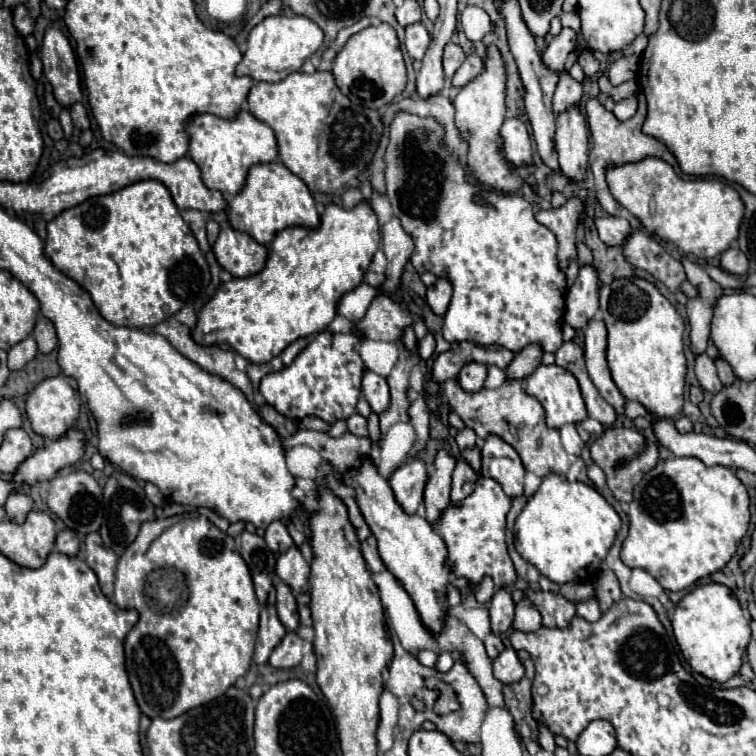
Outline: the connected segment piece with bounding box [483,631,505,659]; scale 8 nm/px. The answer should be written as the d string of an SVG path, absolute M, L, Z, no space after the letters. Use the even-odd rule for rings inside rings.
M491 631L487 637L485 637L485 641L483 641L483 643L485 643L487 655L489 655L491 659L495 659L495 657L497 657L497 655L499 655L499 653L505 649L505 647L503 647L503 643L501 643L501 639L499 639L499 637L497 637L493 631Z

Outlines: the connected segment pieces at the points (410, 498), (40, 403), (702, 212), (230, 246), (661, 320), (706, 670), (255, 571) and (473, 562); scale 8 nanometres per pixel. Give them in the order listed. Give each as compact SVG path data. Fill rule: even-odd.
M411 459L397 471L393 471L393 475L389 477L389 485L395 493L397 503L403 507L405 513L413 515L417 507L423 503L423 489L427 481L429 481L427 465L421 459Z
M65 375L43 379L27 395L27 417L31 419L31 427L45 439L57 439L73 427L79 407L81 401L75 381Z
M647 157L637 163L625 163L625 165L607 165L607 183L615 201L621 203L629 213L633 213L647 229L647 233L659 237L661 241L673 243L685 255L695 255L699 259L717 257L721 251L729 249L729 245L739 235L739 225L743 219L743 203L739 199L739 193L727 183L715 179L683 181L681 177L675 175L669 163L657 157Z
M231 227L221 229L213 253L219 265L233 277L257 275L265 267L269 255L267 247L257 243L249 233L233 231Z
M639 277L615 279L611 285L599 287L601 317L607 327L607 361L611 377L625 399L643 403L657 417L675 417L683 407L683 389L685 389L685 355L683 355L683 331L685 323L675 311L675 307L659 293L659 289Z
M721 583L697 585L675 605L671 623L681 653L693 671L719 683L725 683L739 671L751 629L749 621L743 617L737 597L731 593L729 587Z
M243 531L243 535L241 535L241 557L245 559L245 563L251 569L259 603L265 603L267 593L269 593L273 579L275 579L275 557L273 557L273 553L269 551L263 537L259 537L257 533Z
M479 477L473 495L469 495L465 503L449 503L443 511L441 533L449 549L449 567L457 577L467 577L477 583L485 575L491 575L497 587L511 587L515 583L517 573L513 575L513 561L509 559L505 543L505 517L509 507L511 497L505 495L501 485L495 479Z

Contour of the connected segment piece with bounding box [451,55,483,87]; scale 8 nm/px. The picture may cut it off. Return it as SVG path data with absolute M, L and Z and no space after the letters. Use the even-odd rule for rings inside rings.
M467 55L467 59L463 61L463 65L455 71L451 83L455 87L463 87L465 83L469 83L469 79L473 79L475 75L481 73L481 67L483 67L483 59L477 57L477 55Z

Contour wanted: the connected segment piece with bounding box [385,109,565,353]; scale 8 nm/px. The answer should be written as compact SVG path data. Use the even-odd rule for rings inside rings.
M403 109L395 113L391 127L389 127L389 145L385 151L385 185L387 185L385 195L393 207L393 215L401 221L401 227L415 239L415 251L411 255L411 263L417 269L417 273L435 271L437 275L447 277L453 283L453 297L447 307L447 313L443 315L443 337L449 343L461 343L461 341L471 341L471 343L479 343L479 345L493 345L495 343L495 345L503 345L503 347L511 349L513 353L521 351L529 343L541 343L543 351L549 351L549 353L555 353L563 345L559 323L561 323L561 317L565 311L565 273L557 267L557 239L555 239L555 235L547 227L537 223L531 205L521 195L501 193L495 189L485 189L479 183L471 183L467 179L465 167L459 163L459 159L445 145L445 127L437 119L419 117L409 111L403 111Z

